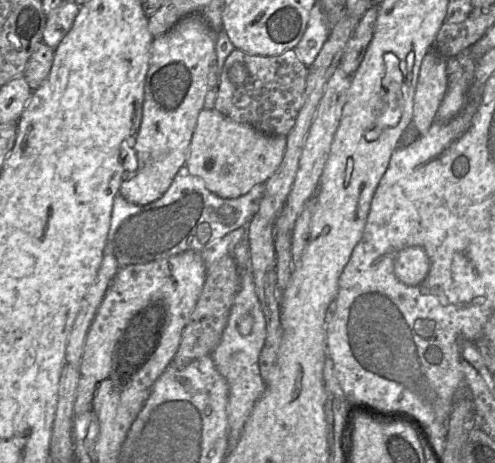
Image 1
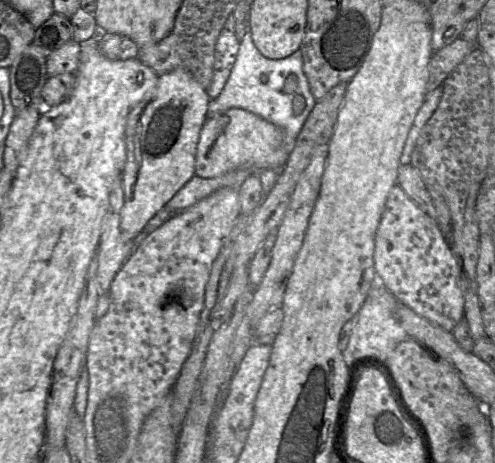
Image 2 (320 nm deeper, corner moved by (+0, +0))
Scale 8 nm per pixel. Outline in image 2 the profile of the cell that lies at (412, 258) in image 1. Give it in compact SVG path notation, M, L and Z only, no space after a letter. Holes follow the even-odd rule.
M394 185L386 200L374 241L377 278L401 303L428 321L452 332L464 317L459 268L438 223Z

